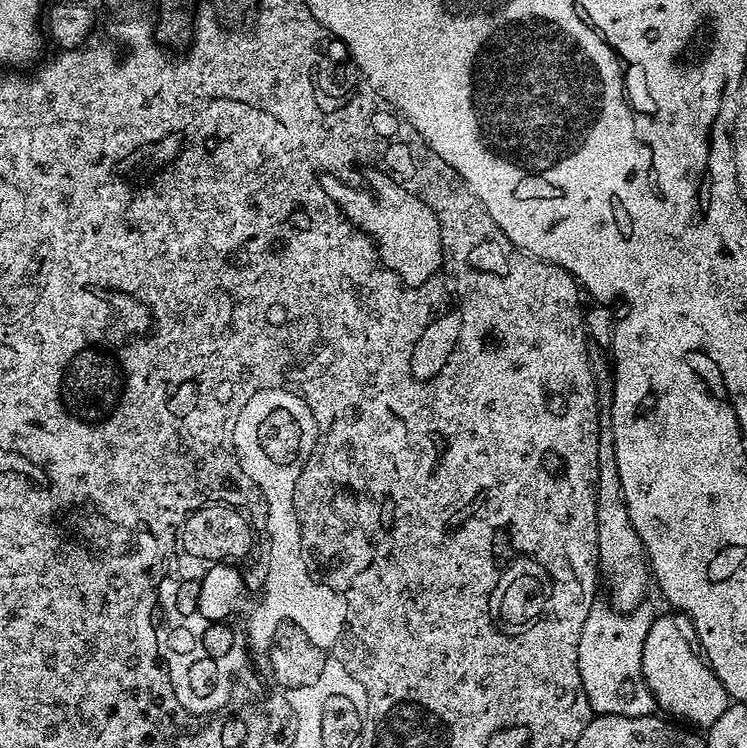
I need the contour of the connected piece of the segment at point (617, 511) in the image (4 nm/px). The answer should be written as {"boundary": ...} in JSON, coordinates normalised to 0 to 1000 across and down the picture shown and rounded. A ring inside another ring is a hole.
{"boundary":[[[806,628],[798,642],[798,697],[803,766],[807,779],[814,783],[815,806],[826,818],[847,818],[863,806],[867,781],[870,786],[870,759],[862,727],[843,698],[833,660],[831,640],[823,628]]]}

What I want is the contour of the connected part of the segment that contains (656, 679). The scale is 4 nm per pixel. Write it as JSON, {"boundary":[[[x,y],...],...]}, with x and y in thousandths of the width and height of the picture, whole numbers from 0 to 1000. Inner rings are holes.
{"boundary":[[[894,816],[890,824],[874,828],[870,848],[865,848],[865,864],[859,864],[859,901],[870,928],[876,928],[880,948],[917,969],[946,976],[972,955],[977,940],[975,924],[942,881],[925,826],[913,818]]]}

